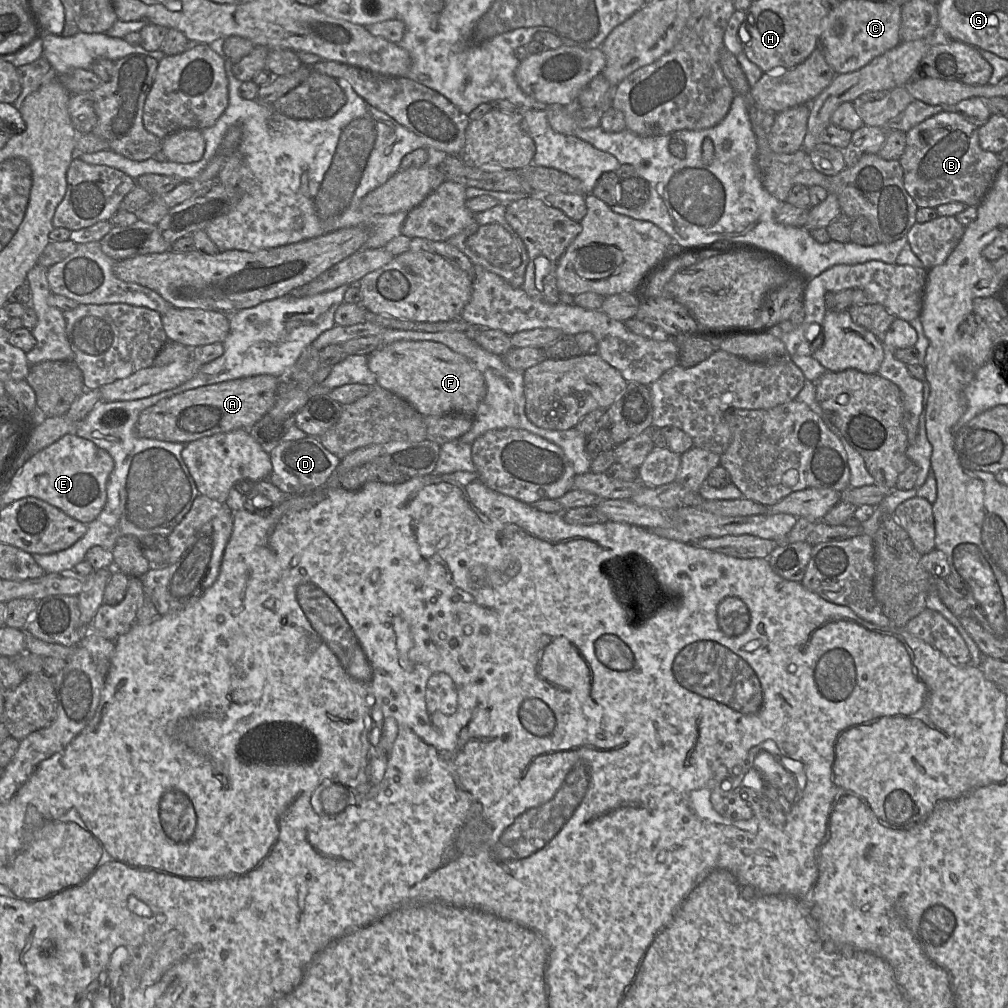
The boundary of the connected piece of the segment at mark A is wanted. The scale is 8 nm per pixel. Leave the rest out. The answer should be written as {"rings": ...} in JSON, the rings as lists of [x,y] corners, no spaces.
{"rings":[[[256,375],[198,387],[162,399],[138,418],[139,437],[187,444],[217,433],[250,430],[274,405],[282,377]]]}

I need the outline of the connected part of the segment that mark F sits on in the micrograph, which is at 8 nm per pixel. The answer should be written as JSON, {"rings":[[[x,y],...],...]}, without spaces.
{"rings":[[[395,341],[368,355],[377,385],[410,403],[424,416],[462,413],[474,417],[487,388],[476,365],[446,345],[434,341]]]}

